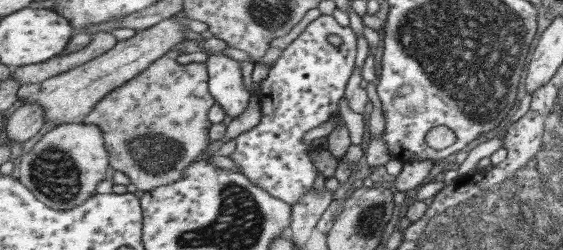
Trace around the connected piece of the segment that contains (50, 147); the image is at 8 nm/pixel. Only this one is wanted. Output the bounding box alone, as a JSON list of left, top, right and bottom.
[18,124,109,210]

